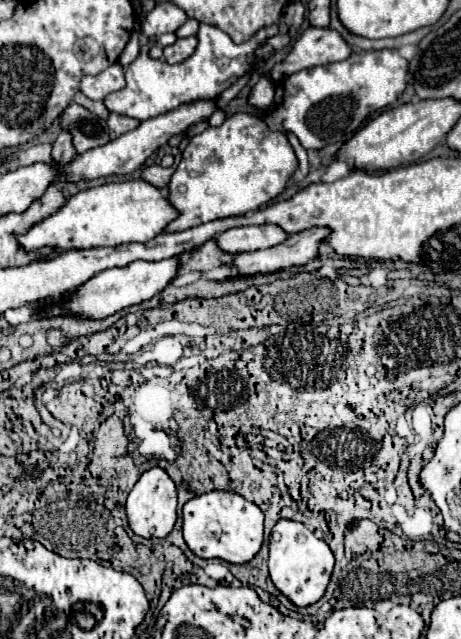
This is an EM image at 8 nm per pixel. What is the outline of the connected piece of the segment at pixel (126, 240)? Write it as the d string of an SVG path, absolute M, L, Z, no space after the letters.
M144 180L112 182L112 184L102 184L78 192L58 212L30 226L26 234L16 234L16 240L26 252L34 252L44 246L62 252L62 250L76 250L76 248L148 242L154 236L158 236L168 226L168 222L172 222L176 216L178 212L152 184Z

